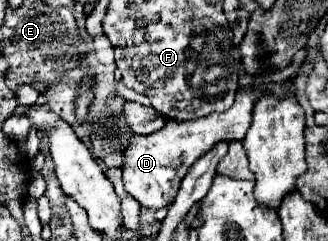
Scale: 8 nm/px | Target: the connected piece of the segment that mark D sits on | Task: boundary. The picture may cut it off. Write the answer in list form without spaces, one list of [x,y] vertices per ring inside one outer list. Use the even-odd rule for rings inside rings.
[[[285,67],[285,69],[277,71],[271,79],[267,79],[263,85],[259,85],[255,91],[251,89],[251,85],[245,85],[243,89],[239,89],[233,107],[223,113],[211,113],[207,117],[201,117],[195,121],[185,121],[185,123],[167,121],[167,125],[163,129],[159,129],[151,135],[133,135],[129,145],[123,151],[125,191],[131,197],[135,197],[143,207],[159,209],[159,207],[169,205],[175,199],[179,181],[185,177],[185,173],[189,171],[189,167],[195,163],[197,157],[201,157],[207,149],[211,149],[211,145],[215,145],[215,141],[223,141],[223,139],[241,141],[245,137],[247,125],[251,123],[251,105],[255,101],[255,93],[259,93],[259,89],[271,89],[275,93],[281,93],[281,83],[293,81],[295,75],[297,73],[293,73],[291,67]]]

